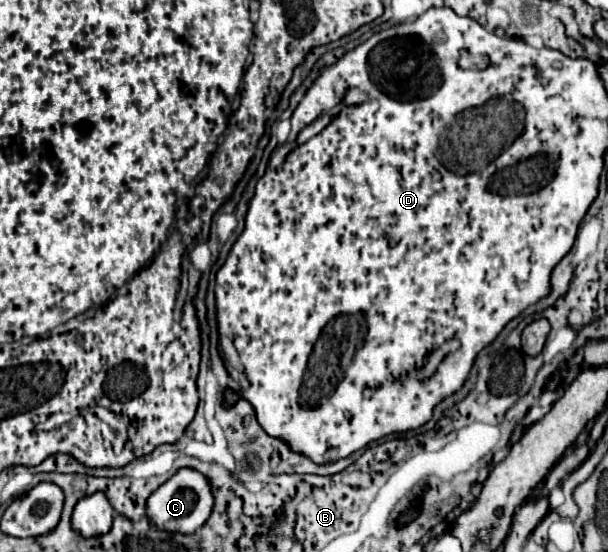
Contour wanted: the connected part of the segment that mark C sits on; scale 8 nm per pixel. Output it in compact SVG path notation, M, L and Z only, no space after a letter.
M182 467L178 469L166 483L162 483L148 499L146 511L148 519L154 527L160 527L162 531L176 531L176 533L194 533L198 531L210 517L214 507L214 495L212 487L206 475L202 475L196 469Z

